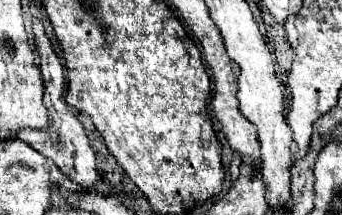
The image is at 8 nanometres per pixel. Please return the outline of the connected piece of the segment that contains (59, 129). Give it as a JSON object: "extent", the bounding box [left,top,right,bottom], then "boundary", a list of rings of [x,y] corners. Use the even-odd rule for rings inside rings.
{"extent":[17,18,99,192],"boundary":[[[33,18],[33,32],[35,32],[35,42],[37,42],[37,50],[41,54],[41,74],[43,74],[43,84],[45,84],[45,96],[43,102],[49,110],[49,126],[44,129],[26,128],[18,132],[17,137],[28,143],[37,152],[43,154],[47,158],[51,158],[53,162],[57,162],[57,168],[61,168],[69,178],[73,178],[73,182],[77,182],[79,186],[87,188],[93,192],[93,184],[99,178],[97,176],[97,168],[95,168],[95,154],[89,146],[89,140],[85,136],[85,130],[81,126],[81,122],[77,120],[73,108],[69,108],[69,104],[63,98],[63,88],[65,88],[65,70],[59,62],[59,58],[55,56],[51,42],[45,34],[43,22]]]}

